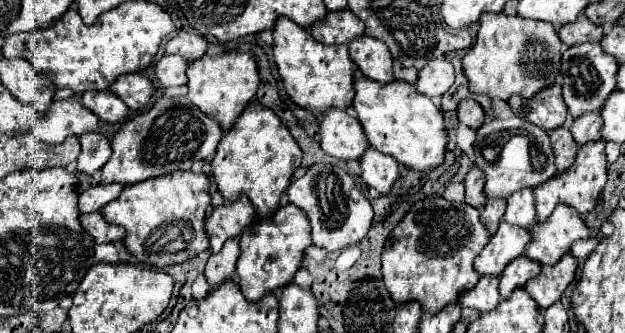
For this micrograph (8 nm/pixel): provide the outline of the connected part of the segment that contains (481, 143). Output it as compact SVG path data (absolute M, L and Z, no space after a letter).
M490 118L476 130L474 164L484 172L484 192L492 198L508 198L522 188L534 188L556 174L550 138L524 118Z

